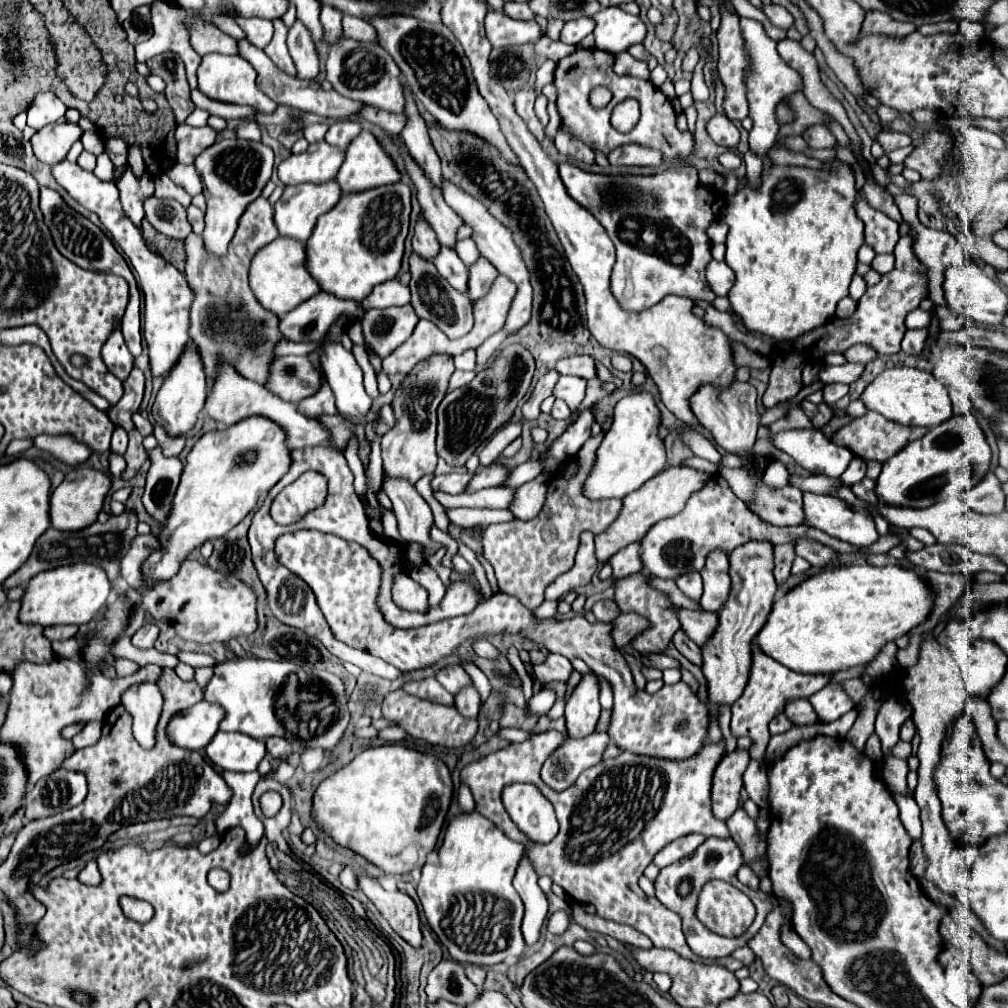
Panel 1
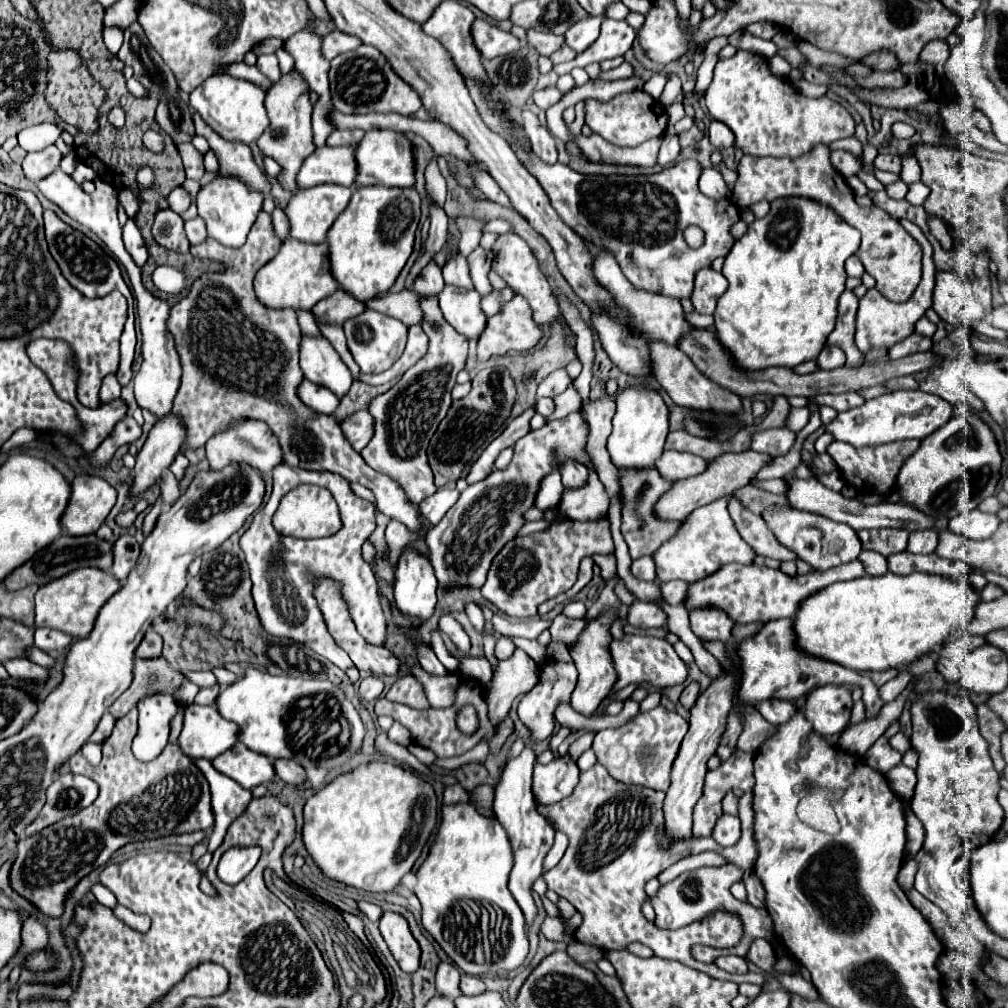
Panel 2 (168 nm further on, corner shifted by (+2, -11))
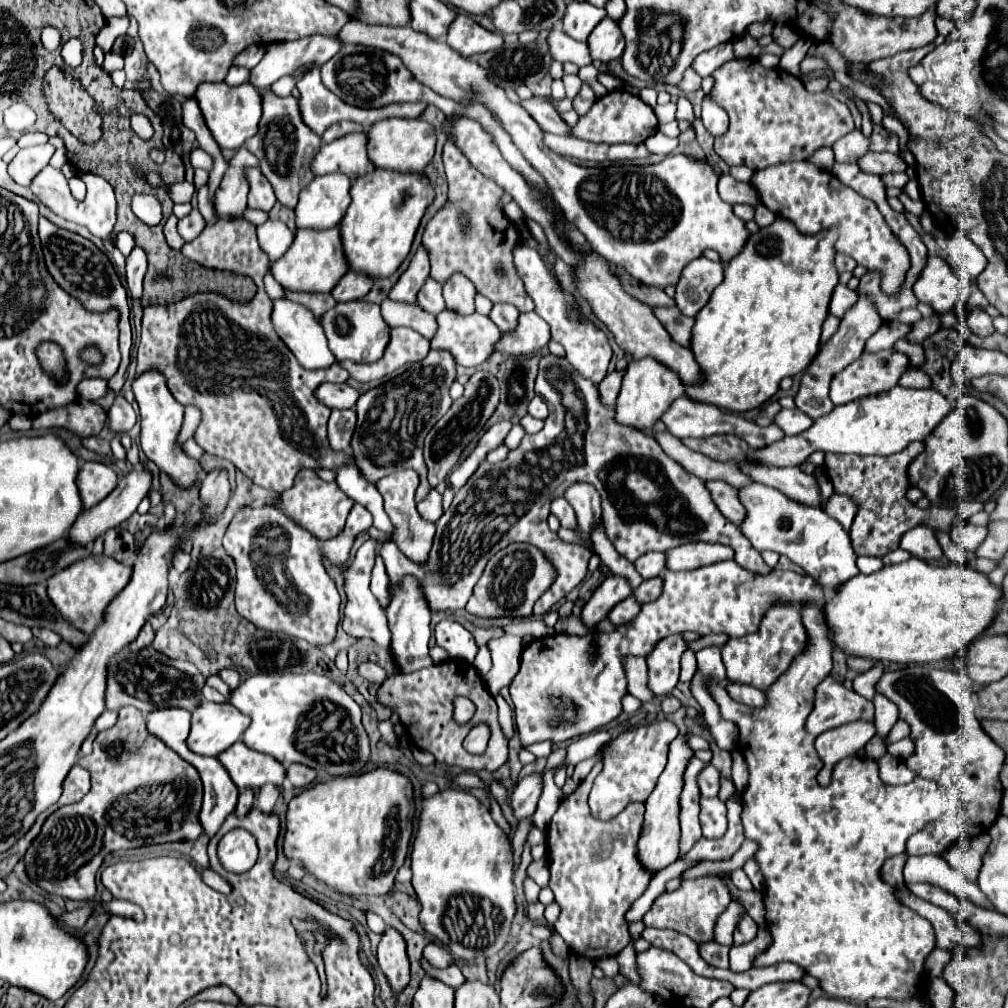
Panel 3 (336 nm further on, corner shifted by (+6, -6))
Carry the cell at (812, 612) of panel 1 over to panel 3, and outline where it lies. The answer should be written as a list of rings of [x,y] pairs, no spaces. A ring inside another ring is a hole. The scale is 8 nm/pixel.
[[[910,559],[906,563],[882,567],[872,575],[860,573],[848,579],[822,603],[822,611],[830,629],[832,647],[846,655],[894,663],[930,663],[948,659],[966,649],[966,645],[990,625],[1000,597],[1000,589],[994,587],[986,575],[966,565],[952,563],[946,567],[932,567],[920,559]]]

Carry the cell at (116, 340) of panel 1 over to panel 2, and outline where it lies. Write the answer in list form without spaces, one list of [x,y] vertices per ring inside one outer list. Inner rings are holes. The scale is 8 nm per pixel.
[[[108,374],[100,386],[100,400],[102,400],[102,404],[108,404],[116,398],[120,398],[120,384],[114,374]]]

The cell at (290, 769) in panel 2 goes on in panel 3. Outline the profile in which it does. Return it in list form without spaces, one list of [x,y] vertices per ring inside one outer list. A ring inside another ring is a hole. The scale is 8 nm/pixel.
[[[294,763],[294,765],[290,765],[290,767],[286,769],[286,777],[290,779],[290,783],[292,783],[294,787],[306,789],[306,787],[314,781],[316,771],[310,769],[310,767],[304,767],[304,765],[300,765],[300,763]]]

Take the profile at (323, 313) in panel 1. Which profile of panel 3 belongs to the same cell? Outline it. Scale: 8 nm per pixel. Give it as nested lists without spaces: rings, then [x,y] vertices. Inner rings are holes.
[[[348,271],[332,289],[332,297],[336,299],[336,303],[356,301],[356,299],[362,299],[370,291],[370,287],[372,287],[372,279],[368,279],[366,275],[356,275]]]

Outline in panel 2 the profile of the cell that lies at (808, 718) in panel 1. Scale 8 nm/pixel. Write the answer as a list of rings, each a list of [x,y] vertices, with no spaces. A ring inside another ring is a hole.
[[[772,698],[772,700],[762,700],[760,704],[756,704],[756,710],[758,710],[770,724],[774,724],[774,726],[788,722],[788,720],[792,718],[792,714],[794,714],[792,708],[794,708],[794,704],[790,704],[788,700],[776,700],[776,698]]]

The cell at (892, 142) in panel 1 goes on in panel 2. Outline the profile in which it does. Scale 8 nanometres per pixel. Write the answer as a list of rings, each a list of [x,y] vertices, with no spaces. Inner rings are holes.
[[[878,154],[874,158],[872,166],[878,168],[878,170],[888,170],[888,172],[898,174],[900,168],[902,168],[902,158],[900,156],[892,156],[892,154]]]

